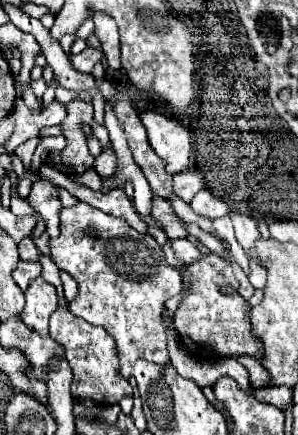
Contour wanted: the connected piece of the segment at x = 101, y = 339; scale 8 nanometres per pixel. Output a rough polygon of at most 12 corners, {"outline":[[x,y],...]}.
{"outline":[[67,308],[49,334],[65,348],[71,394],[97,404],[133,396],[115,340]]}

